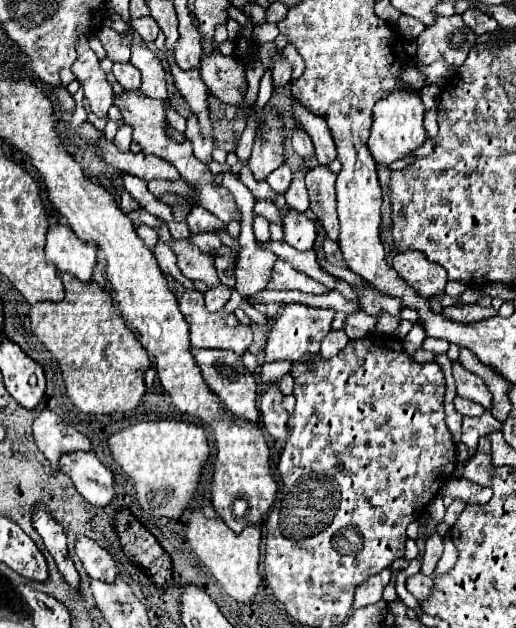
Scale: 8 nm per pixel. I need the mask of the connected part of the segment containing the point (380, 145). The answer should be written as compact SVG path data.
M396 91L386 99L380 99L374 105L374 123L372 123L372 133L368 139L368 149L376 163L390 167L392 161L402 159L410 153L414 153L424 141L426 141L426 129L424 129L424 105L422 99L414 93L406 91Z

